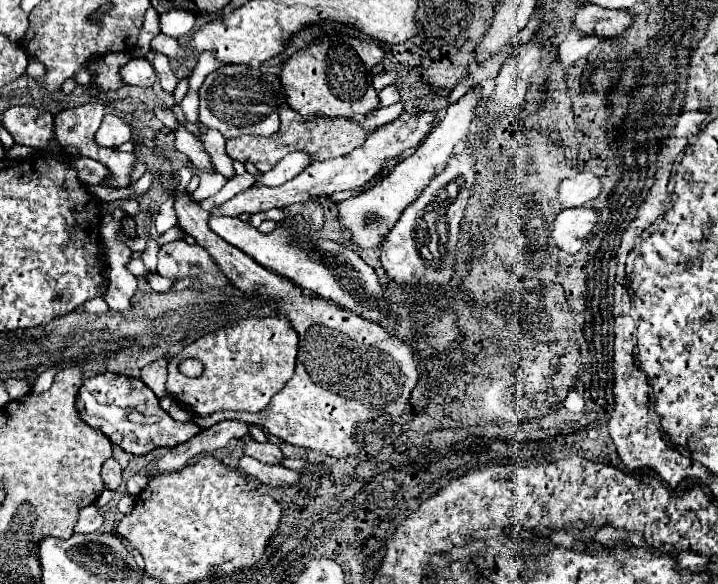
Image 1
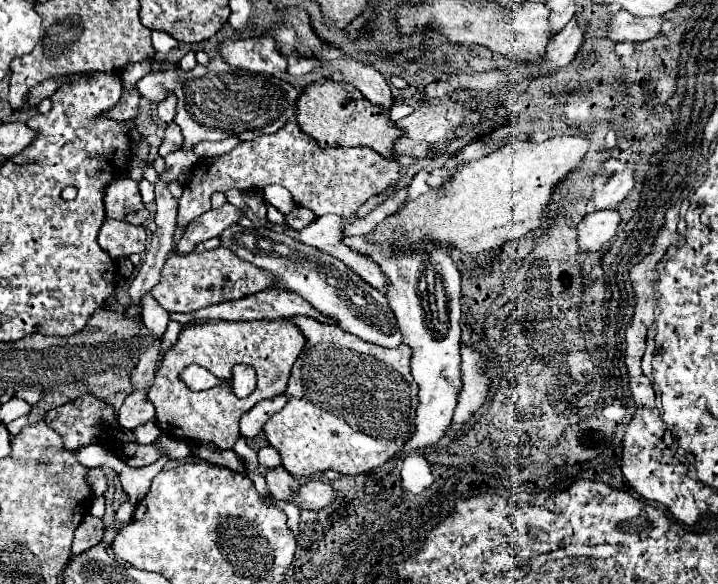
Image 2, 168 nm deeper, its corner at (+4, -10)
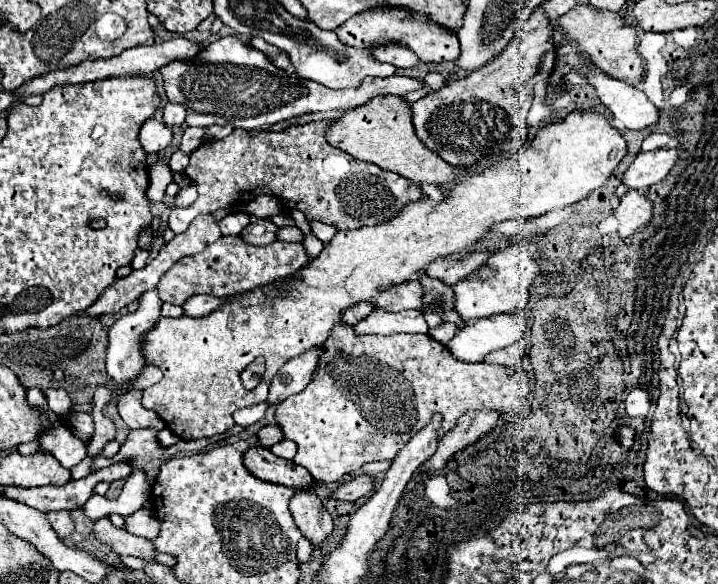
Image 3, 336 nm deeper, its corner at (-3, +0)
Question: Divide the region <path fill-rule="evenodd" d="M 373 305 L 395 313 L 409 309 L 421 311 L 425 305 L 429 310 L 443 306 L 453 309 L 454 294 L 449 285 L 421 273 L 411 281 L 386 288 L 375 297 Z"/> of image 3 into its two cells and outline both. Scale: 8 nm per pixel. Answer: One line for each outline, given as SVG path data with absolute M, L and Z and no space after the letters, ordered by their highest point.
M419 274L418 278L421 281L421 285L424 289L424 301L426 302L429 310L435 310L435 308L447 308L453 309L454 307L454 294L453 289L449 285L445 285L436 279L427 277L426 274Z
M416 277L403 284L386 288L375 297L373 305L376 308L395 313L409 309L419 311L425 309L424 289L420 279Z

